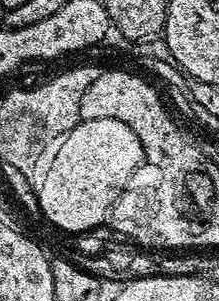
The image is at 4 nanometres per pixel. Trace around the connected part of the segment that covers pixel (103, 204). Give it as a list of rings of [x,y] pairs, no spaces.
[[[81,120],[62,140],[62,148],[49,162],[46,172],[38,179],[38,185],[35,187],[37,200],[40,202],[40,214],[48,217],[54,225],[60,230],[69,230],[76,234],[79,230],[92,230],[100,221],[109,217],[112,205],[120,197],[125,186],[133,181],[132,173],[139,168],[140,162],[145,161],[144,149],[122,124],[122,120]]]

